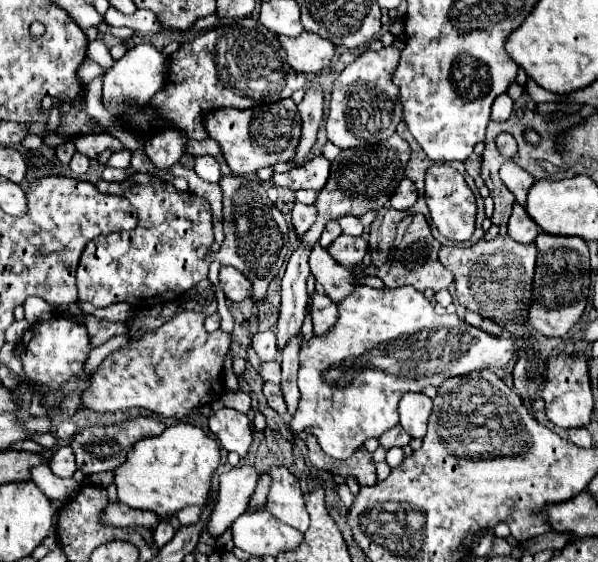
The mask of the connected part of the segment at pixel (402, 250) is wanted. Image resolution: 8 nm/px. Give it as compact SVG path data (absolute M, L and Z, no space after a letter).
M410 213L398 223L396 243L390 251L390 257L388 257L386 265L376 269L376 277L380 277L386 283L386 287L412 285L420 293L424 293L426 289L432 289L432 291L448 289L454 283L454 275L440 263L440 259L438 259L440 247L442 245L432 237L430 225L424 219L424 215Z

